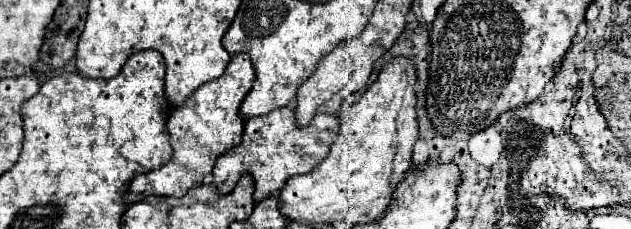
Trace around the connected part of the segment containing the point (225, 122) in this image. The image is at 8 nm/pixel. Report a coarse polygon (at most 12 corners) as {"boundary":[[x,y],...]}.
{"boundary":[[231,55],[167,119],[173,157],[137,175],[125,203],[183,197],[241,141],[255,69]]}

